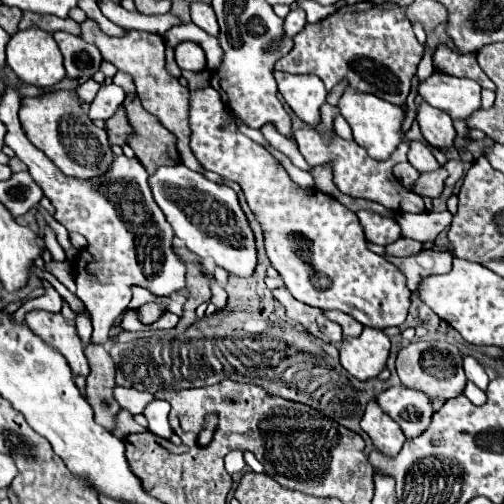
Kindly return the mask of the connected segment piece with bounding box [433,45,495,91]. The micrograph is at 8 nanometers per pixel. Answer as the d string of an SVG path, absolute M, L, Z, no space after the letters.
M441 45L441 47L437 47L437 51L433 55L433 67L435 67L435 71L441 71L441 73L447 73L447 75L453 75L453 77L473 79L481 87L495 91L495 85L481 71L475 55L471 55L471 53L461 55L461 53L455 53L455 49L449 49L449 47Z

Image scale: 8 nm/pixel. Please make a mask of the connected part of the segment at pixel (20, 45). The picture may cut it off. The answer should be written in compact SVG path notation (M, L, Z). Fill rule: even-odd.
M31 27L25 31L17 31L9 43L7 43L7 65L15 71L15 75L29 85L37 85L37 87L51 87L55 83L59 83L65 77L65 69L63 69L63 55L59 51L59 47L55 45L55 39L51 33L39 29L39 27Z

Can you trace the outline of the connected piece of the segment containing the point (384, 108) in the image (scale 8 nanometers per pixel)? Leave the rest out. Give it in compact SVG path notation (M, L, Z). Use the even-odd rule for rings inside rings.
M347 87L337 103L339 107L339 113L347 119L351 131L353 131L353 139L357 145L365 147L367 153L373 157L373 159L387 159L395 149L397 145L403 141L403 135L401 135L401 125L405 121L405 113L403 109L399 109L397 105L391 105L375 95L367 95L367 93L359 93L357 89L351 89Z

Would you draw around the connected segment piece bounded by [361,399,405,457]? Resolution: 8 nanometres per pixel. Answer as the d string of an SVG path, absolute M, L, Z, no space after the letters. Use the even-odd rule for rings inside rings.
M371 399L367 403L361 419L361 429L371 437L373 445L389 457L395 457L405 441L403 431L387 413L383 413L383 409L379 409L377 399Z

